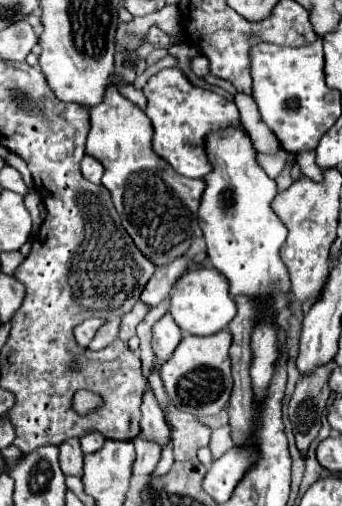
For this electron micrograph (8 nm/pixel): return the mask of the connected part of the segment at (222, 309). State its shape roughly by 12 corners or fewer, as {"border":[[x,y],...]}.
{"border":[[214,268],[184,272],[170,314],[184,334],[210,336],[236,316]]}

